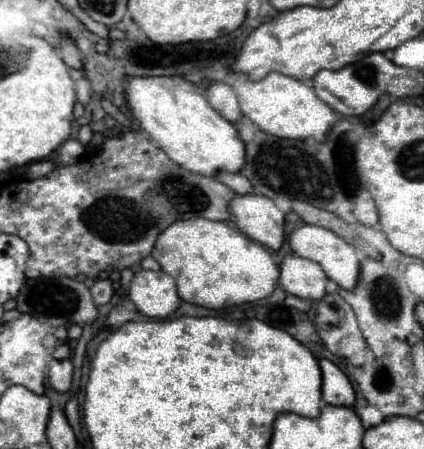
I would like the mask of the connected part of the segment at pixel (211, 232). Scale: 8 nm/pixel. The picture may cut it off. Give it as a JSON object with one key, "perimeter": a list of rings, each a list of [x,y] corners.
{"perimeter":[[[205,217],[169,225],[159,233],[151,255],[159,261],[161,269],[175,279],[183,301],[209,309],[265,299],[273,293],[279,279],[279,267],[267,247],[249,239],[225,221],[209,221]]]}

